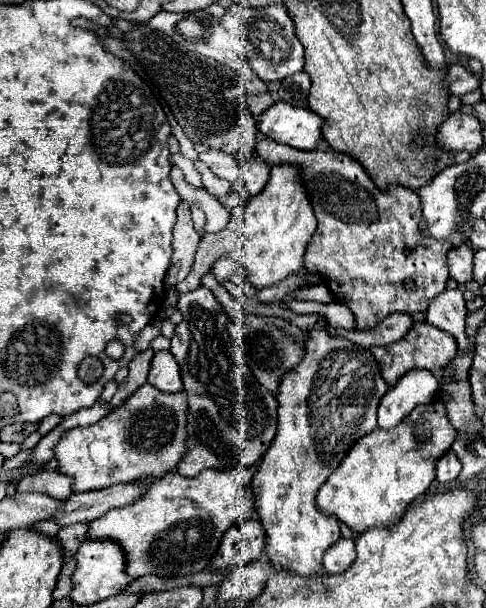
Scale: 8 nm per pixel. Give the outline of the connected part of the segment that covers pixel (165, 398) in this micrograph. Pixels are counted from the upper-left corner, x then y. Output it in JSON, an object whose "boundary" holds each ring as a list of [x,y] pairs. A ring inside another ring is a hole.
{"boundary":[[[145,384],[97,424],[67,430],[53,448],[59,462],[57,472],[73,478],[73,492],[129,484],[145,476],[163,478],[167,472],[175,470],[185,454],[185,412],[185,392],[165,394],[151,384]]]}

